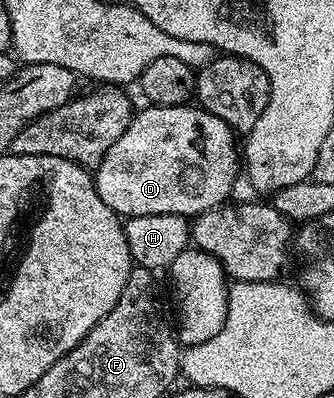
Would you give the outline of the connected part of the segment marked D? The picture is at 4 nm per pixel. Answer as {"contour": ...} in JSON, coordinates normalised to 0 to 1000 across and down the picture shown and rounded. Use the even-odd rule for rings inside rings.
{"contour":[[[554,261],[545,266],[461,266],[446,264],[443,276],[431,276],[404,289],[386,307],[377,332],[341,352],[335,369],[317,382],[299,415],[284,420],[281,455],[287,460],[287,482],[299,495],[305,513],[326,518],[344,538],[398,548],[401,543],[437,543],[440,538],[548,538],[554,543],[584,543],[611,538],[620,528],[635,528],[644,518],[674,515],[686,505],[683,485],[695,477],[695,465],[707,457],[707,427],[713,437],[713,357],[704,357],[701,329],[695,319],[653,302],[647,291],[602,276],[596,264]]]}

